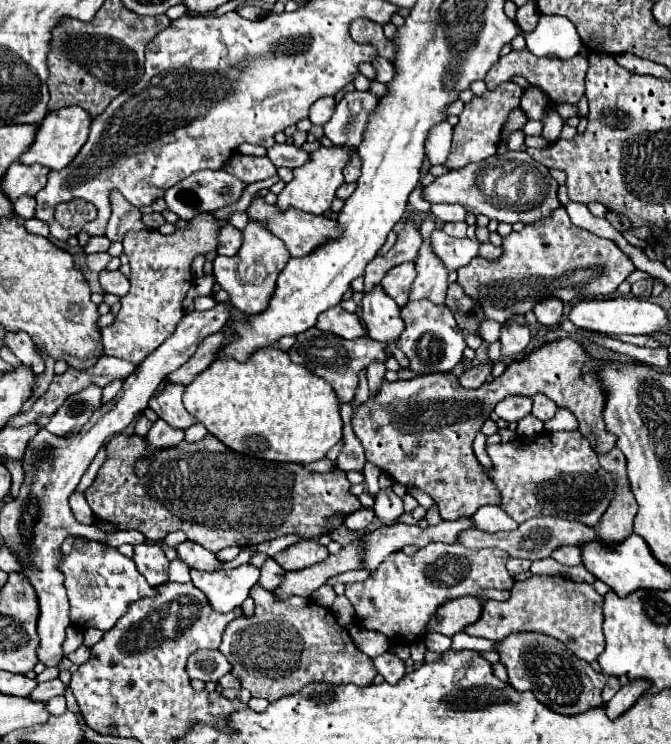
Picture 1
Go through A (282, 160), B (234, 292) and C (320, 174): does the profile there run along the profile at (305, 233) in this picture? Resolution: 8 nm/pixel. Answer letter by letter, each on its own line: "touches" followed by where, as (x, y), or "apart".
A: apart
B: touches (273, 234)
C: touches (297, 209)

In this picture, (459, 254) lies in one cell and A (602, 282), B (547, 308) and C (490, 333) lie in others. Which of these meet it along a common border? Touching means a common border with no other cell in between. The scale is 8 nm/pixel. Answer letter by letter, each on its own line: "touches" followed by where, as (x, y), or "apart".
A: touches (468, 262)
B: apart
C: apart

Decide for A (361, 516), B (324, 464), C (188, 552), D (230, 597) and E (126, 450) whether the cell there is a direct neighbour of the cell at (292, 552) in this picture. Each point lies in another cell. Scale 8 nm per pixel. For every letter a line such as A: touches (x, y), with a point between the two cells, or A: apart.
A: apart
B: apart
C: apart
D: apart
E: touches (308, 539)

